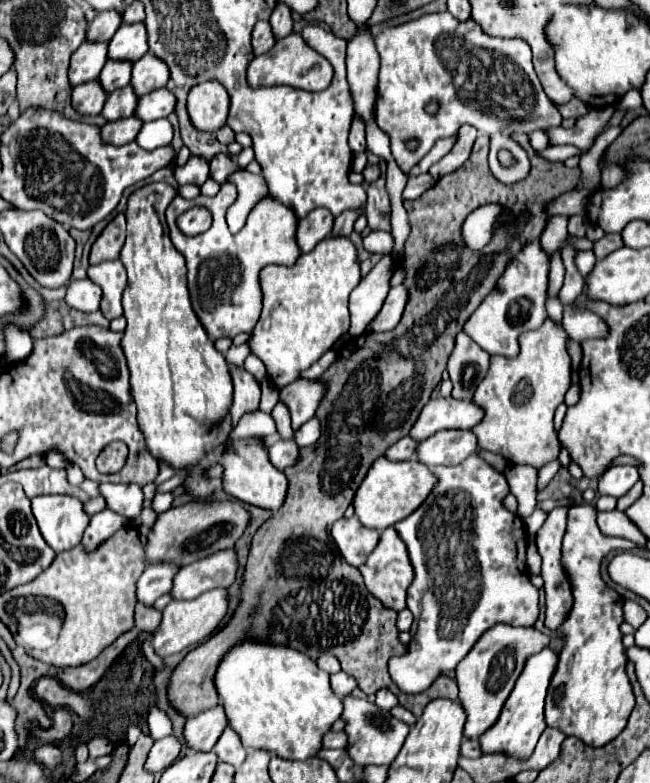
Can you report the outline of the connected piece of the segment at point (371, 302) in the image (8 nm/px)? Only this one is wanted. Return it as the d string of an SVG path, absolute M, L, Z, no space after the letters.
M384 255L380 259L380 263L374 265L374 269L350 293L352 327L350 327L348 333L352 337L366 333L372 319L380 313L380 309L384 305L384 299L390 291L390 279L392 279L392 273L394 273L394 267L390 269L388 265L392 265L392 257Z

